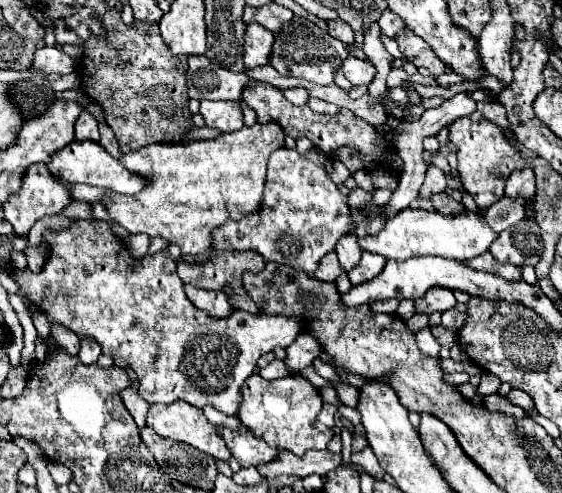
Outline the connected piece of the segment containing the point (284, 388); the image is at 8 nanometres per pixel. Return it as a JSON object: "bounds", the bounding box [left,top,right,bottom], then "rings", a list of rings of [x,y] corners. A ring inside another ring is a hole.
{"bounds":[238,374,332,456],"rings":[[[252,374],[244,386],[242,386],[242,404],[240,404],[240,412],[238,418],[258,436],[262,438],[268,446],[276,448],[276,450],[290,450],[296,456],[302,456],[306,450],[324,450],[326,444],[332,438],[332,430],[324,424],[318,422],[318,412],[322,408],[322,398],[320,392],[302,376],[286,376],[286,378],[278,378],[278,380],[264,380],[260,374]]]}

